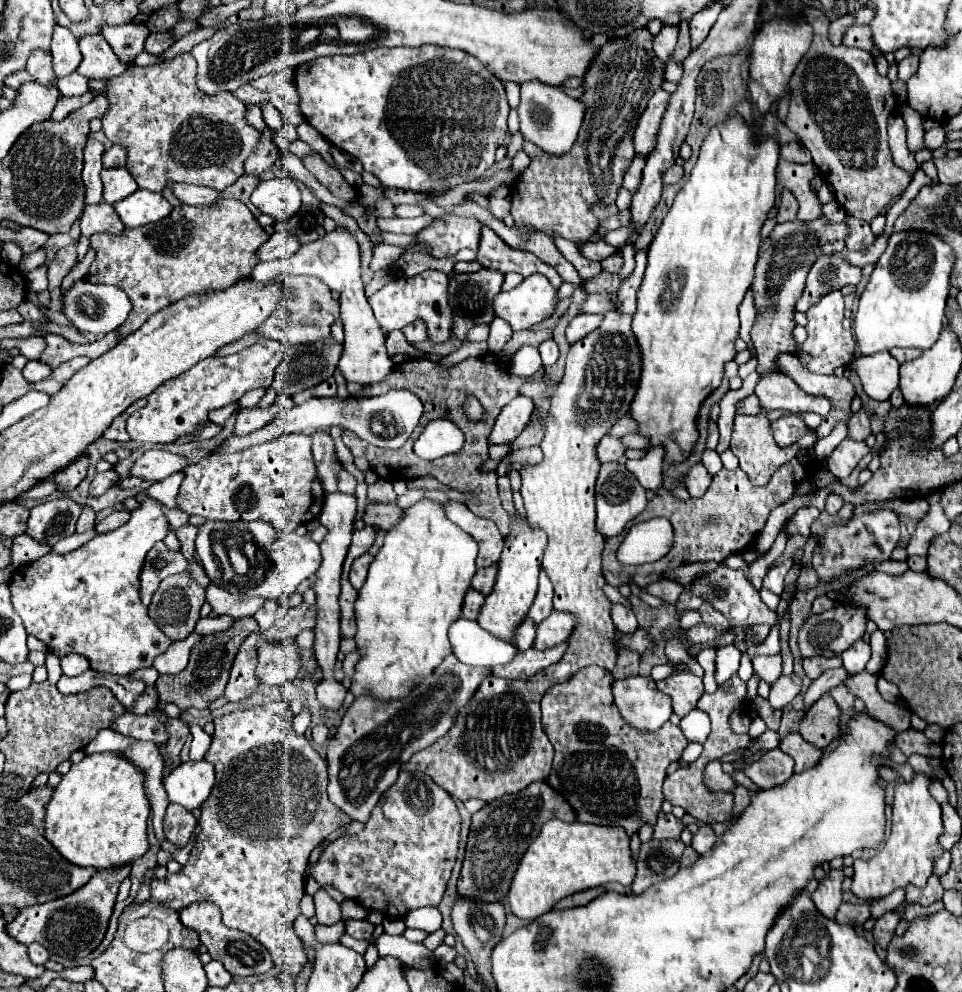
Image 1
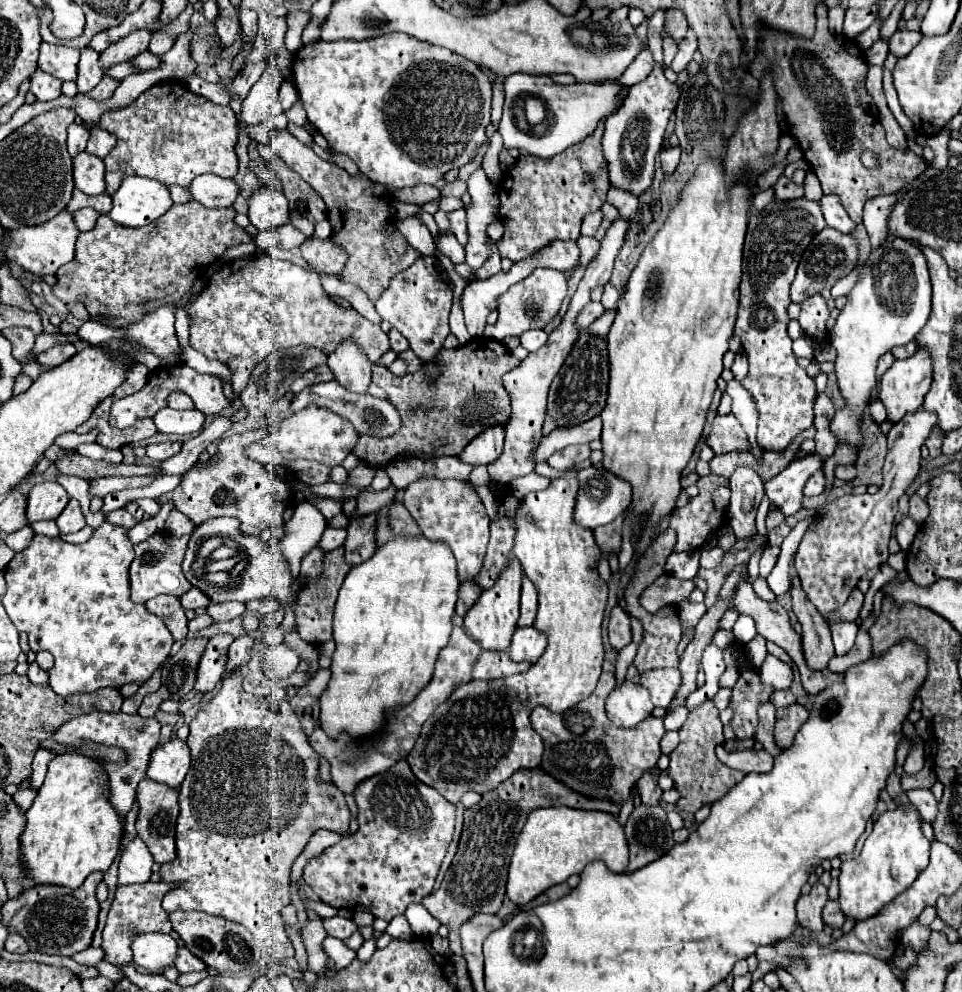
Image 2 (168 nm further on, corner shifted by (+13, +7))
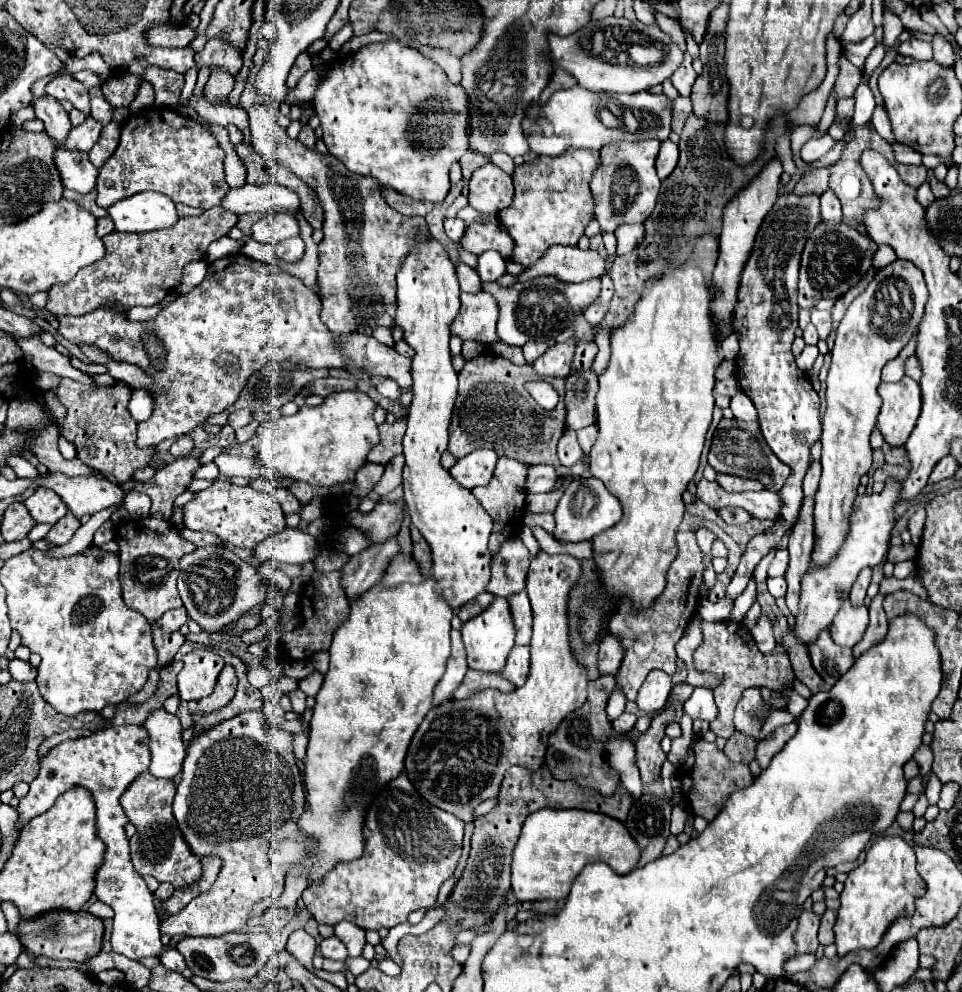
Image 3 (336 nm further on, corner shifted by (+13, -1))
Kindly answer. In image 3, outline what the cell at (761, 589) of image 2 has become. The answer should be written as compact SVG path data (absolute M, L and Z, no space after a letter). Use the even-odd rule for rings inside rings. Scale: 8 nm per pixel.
M772 549L766 557L762 557L762 561L756 565L756 569L754 569L754 577L756 577L756 583L760 583L760 581L764 581L768 575L768 565L770 565L770 561L774 559L774 553L776 553L776 549Z

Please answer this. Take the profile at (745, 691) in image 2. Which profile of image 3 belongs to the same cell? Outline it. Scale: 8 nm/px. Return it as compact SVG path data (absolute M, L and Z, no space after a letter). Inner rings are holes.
M716 621L716 623L702 623L704 629L704 643L694 651L694 669L698 673L712 673L720 679L720 683L712 689L716 705L718 705L718 719L712 721L710 731L714 731L716 737L728 739L734 733L734 707L742 695L744 689L748 687L758 687L758 689L780 689L784 681L790 681L794 677L794 671L790 667L788 653L784 645L776 645L776 649L770 655L764 655L758 651L752 633L742 625L734 621Z

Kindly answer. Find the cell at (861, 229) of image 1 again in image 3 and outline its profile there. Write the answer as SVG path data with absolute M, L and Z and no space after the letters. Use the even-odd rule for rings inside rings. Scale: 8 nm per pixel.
M826 191L820 195L820 207L822 207L822 219L824 221L842 221L842 209L840 201L834 195L834 191Z

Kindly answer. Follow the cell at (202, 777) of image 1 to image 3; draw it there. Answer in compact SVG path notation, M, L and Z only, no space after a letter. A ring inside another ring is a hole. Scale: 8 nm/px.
M160 707L150 713L150 719L146 719L142 727L148 733L150 773L154 777L172 779L176 773L180 773L186 757L180 719Z

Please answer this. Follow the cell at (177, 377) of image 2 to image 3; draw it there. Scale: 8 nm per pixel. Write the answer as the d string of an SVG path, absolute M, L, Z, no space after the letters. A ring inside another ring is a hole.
M239 409L232 412L228 417L228 424L234 429L244 427L253 420L252 411L249 409Z

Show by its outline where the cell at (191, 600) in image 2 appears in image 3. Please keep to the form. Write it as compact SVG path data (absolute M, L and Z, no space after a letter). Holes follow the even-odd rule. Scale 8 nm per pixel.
M184 607L172 609L172 611L166 611L156 623L158 623L158 627L160 627L164 633L174 633L174 631L178 631L184 623L188 623L188 613L186 613Z

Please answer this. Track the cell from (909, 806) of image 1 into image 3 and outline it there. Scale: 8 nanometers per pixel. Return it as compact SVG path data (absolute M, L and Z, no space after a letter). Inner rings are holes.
M880 837L868 849L864 863L848 873L848 879L846 879L844 885L846 887L840 893L838 919L836 919L836 925L834 925L834 933L836 933L836 943L834 945L838 949L838 955L846 955L846 953L858 951L858 949L874 949L882 941L884 933L894 923L894 919L914 915L914 901L918 897L922 897L922 893L926 889L922 877L916 871L914 849L902 837Z

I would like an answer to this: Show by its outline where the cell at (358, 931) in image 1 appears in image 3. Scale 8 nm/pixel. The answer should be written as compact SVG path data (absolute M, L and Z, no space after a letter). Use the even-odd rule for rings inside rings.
M338 937L322 939L322 943L320 943L320 953L322 953L324 959L332 959L332 961L346 961L346 959L348 959L346 945L344 945Z

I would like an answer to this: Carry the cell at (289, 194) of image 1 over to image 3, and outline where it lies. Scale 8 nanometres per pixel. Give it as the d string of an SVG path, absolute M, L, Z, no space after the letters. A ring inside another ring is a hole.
M272 213L252 225L252 239L272 247L284 239L298 235L300 235L298 219L290 213Z

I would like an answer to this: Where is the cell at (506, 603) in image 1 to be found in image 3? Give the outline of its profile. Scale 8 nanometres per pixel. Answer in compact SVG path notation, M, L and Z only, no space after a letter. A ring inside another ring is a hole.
M496 597L494 603L484 613L466 621L460 629L460 633L462 633L462 643L466 649L468 667L476 669L476 671L486 671L486 673L500 673L504 669L504 663L506 663L510 649L514 647L514 635L516 635L516 629L512 625L508 599Z

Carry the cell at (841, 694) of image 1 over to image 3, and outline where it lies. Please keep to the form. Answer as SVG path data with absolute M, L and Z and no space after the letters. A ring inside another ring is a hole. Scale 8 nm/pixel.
M788 633L784 637L784 647L788 649L788 657L790 657L790 663L792 663L792 669L798 677L798 681L802 681L812 693L820 693L820 691L826 691L828 685L822 681L822 677L816 673L816 669L812 667L812 661L808 657L808 649L804 645L800 645L792 633Z

